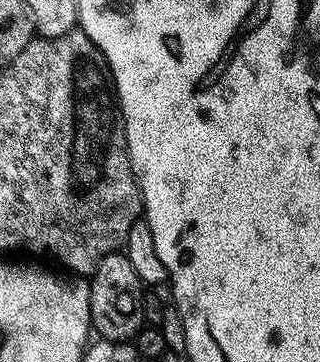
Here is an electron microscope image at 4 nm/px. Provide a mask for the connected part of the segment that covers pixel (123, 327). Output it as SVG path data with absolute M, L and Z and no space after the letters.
M116 252L105 256L105 260L101 260L101 264L97 264L95 271L89 275L89 281L92 331L104 342L131 342L145 326L143 321L145 284L137 276L133 264L129 264L126 253Z

